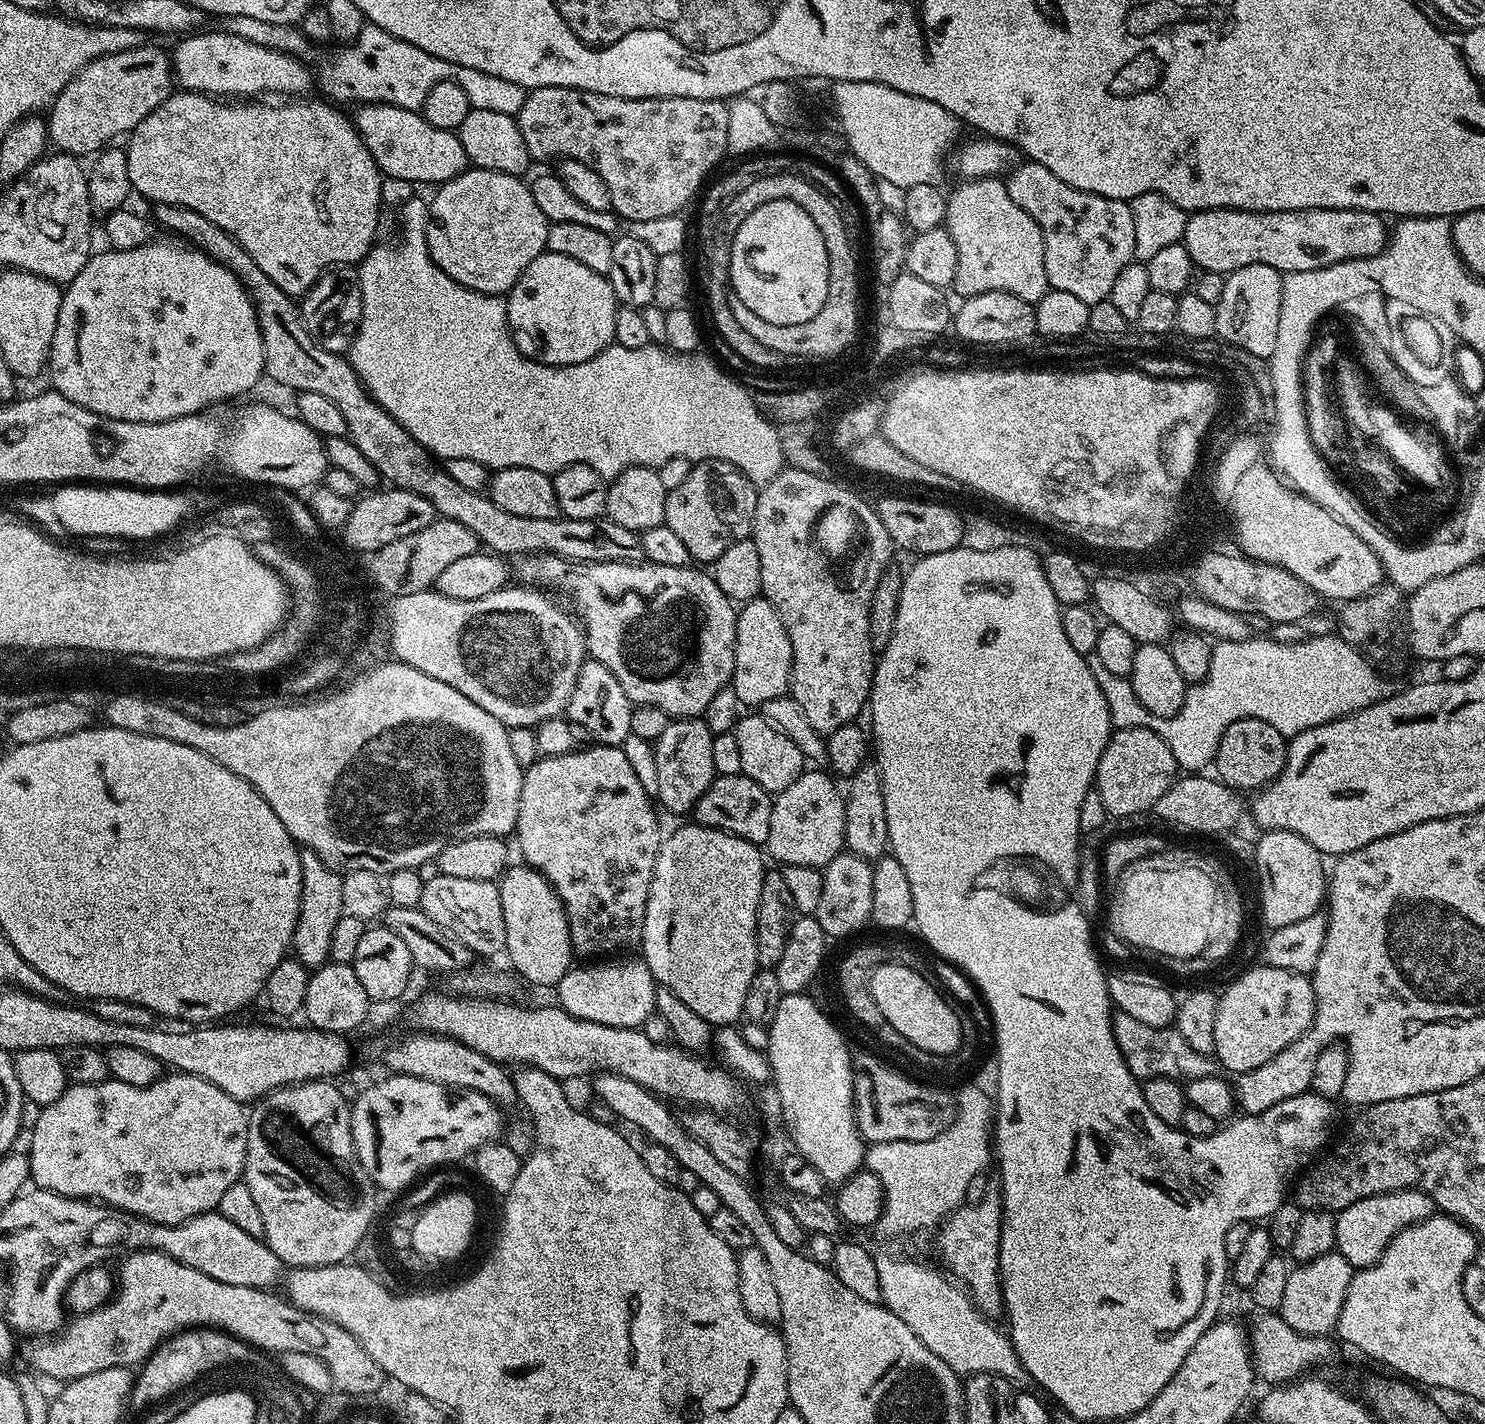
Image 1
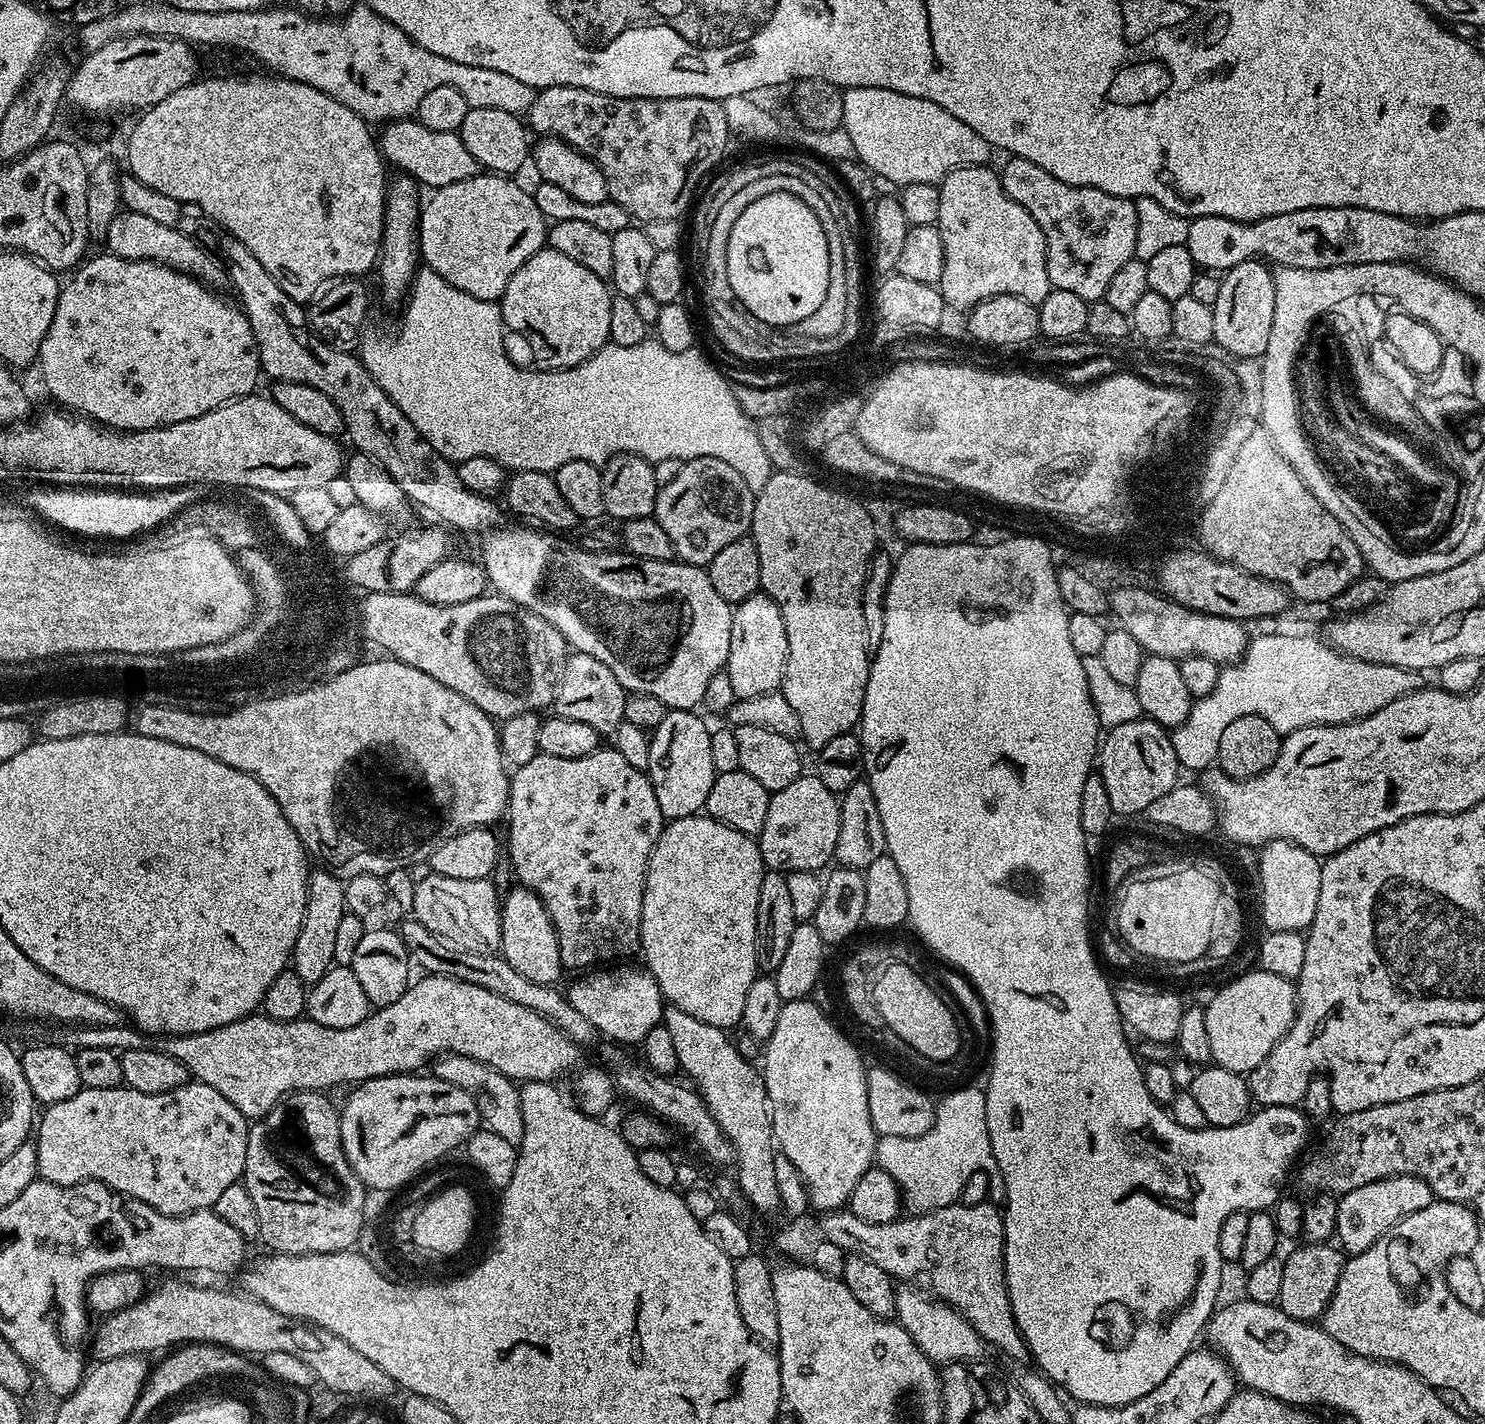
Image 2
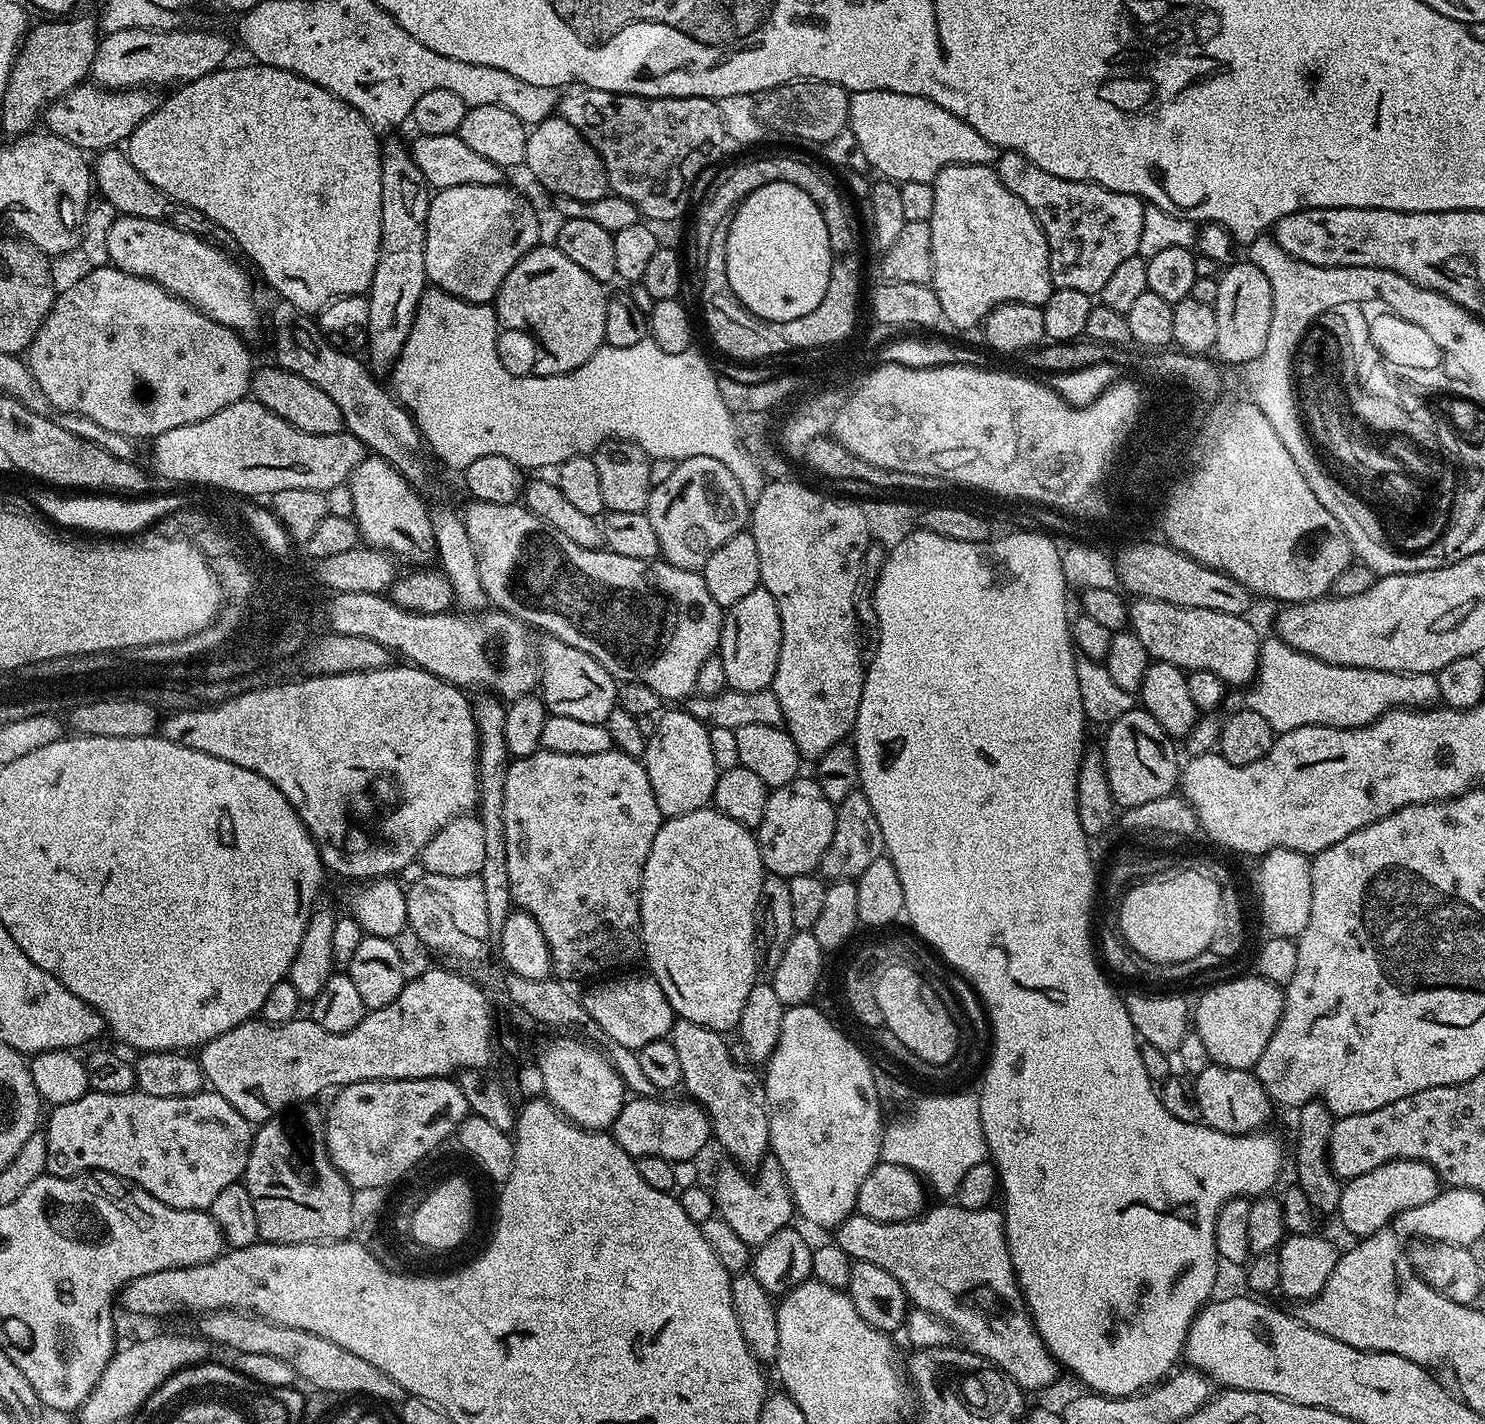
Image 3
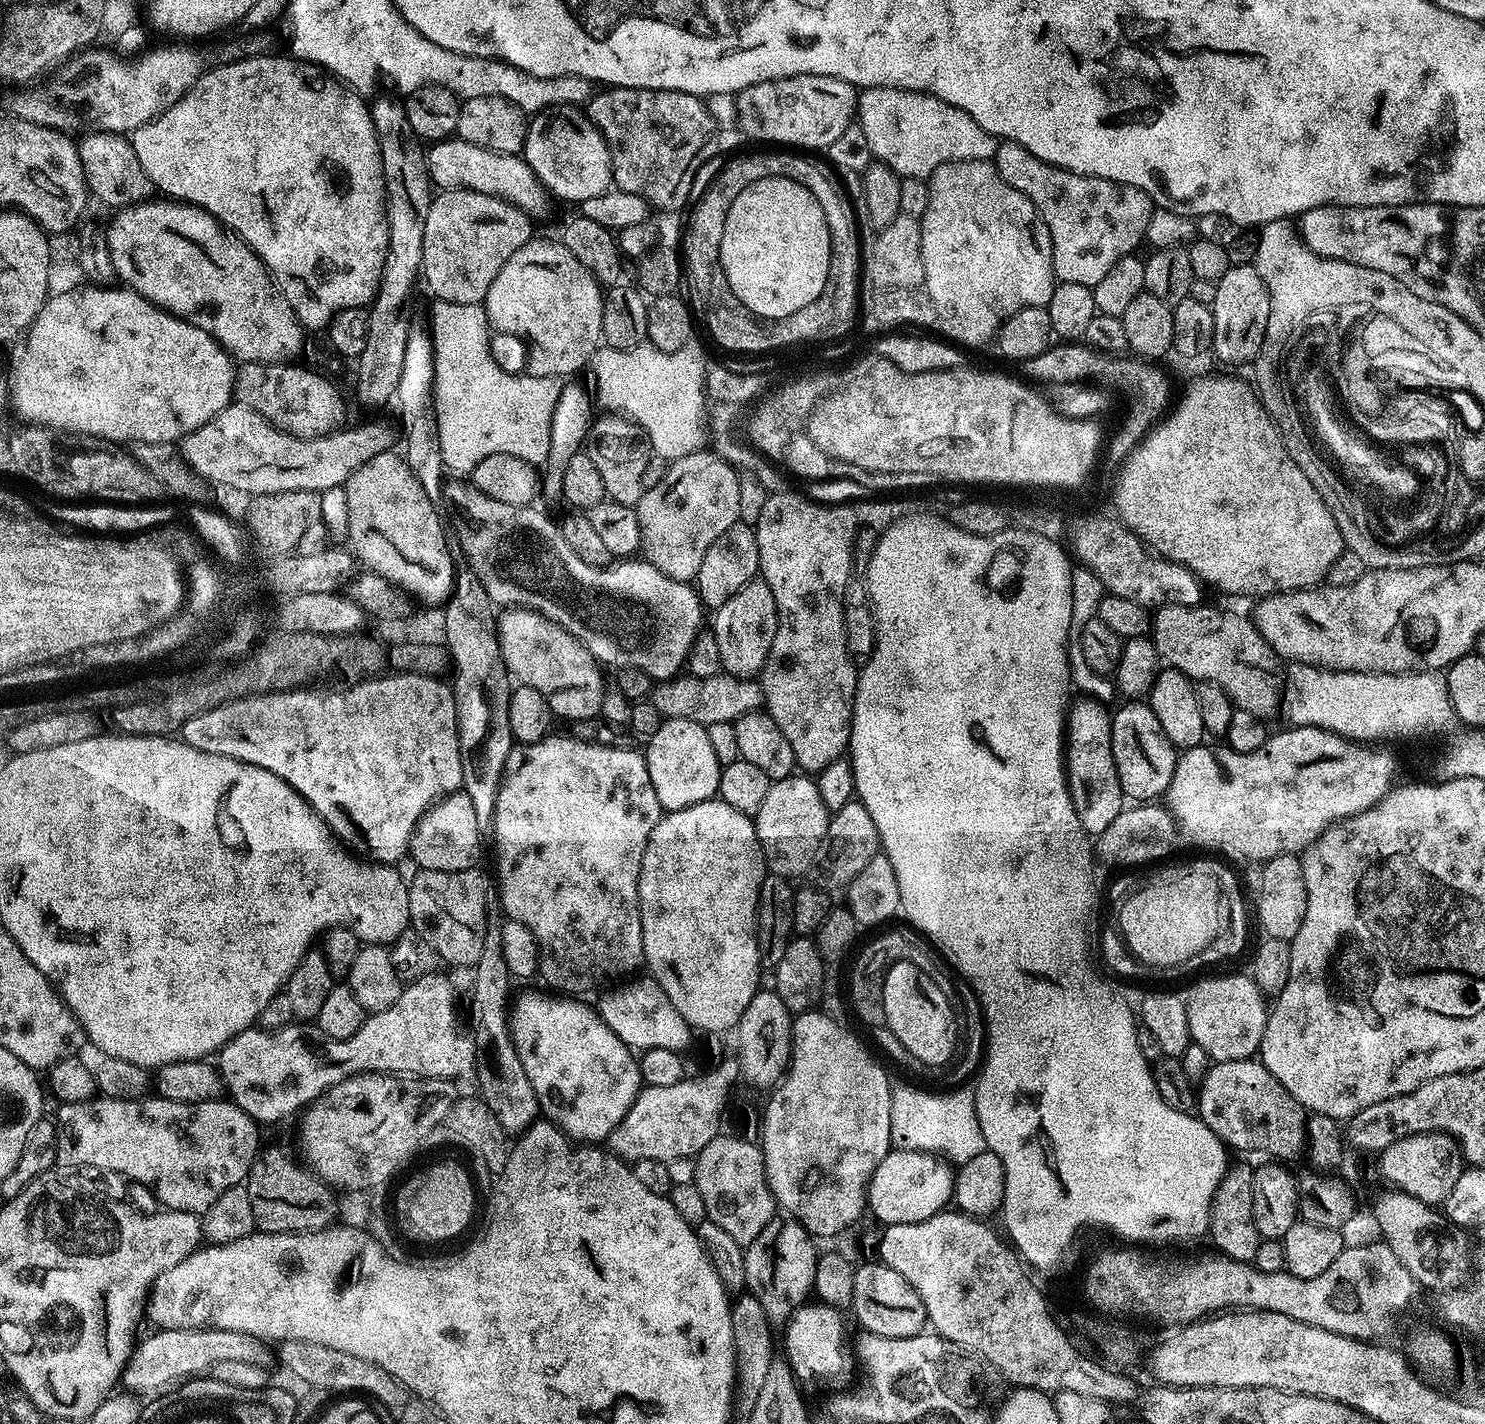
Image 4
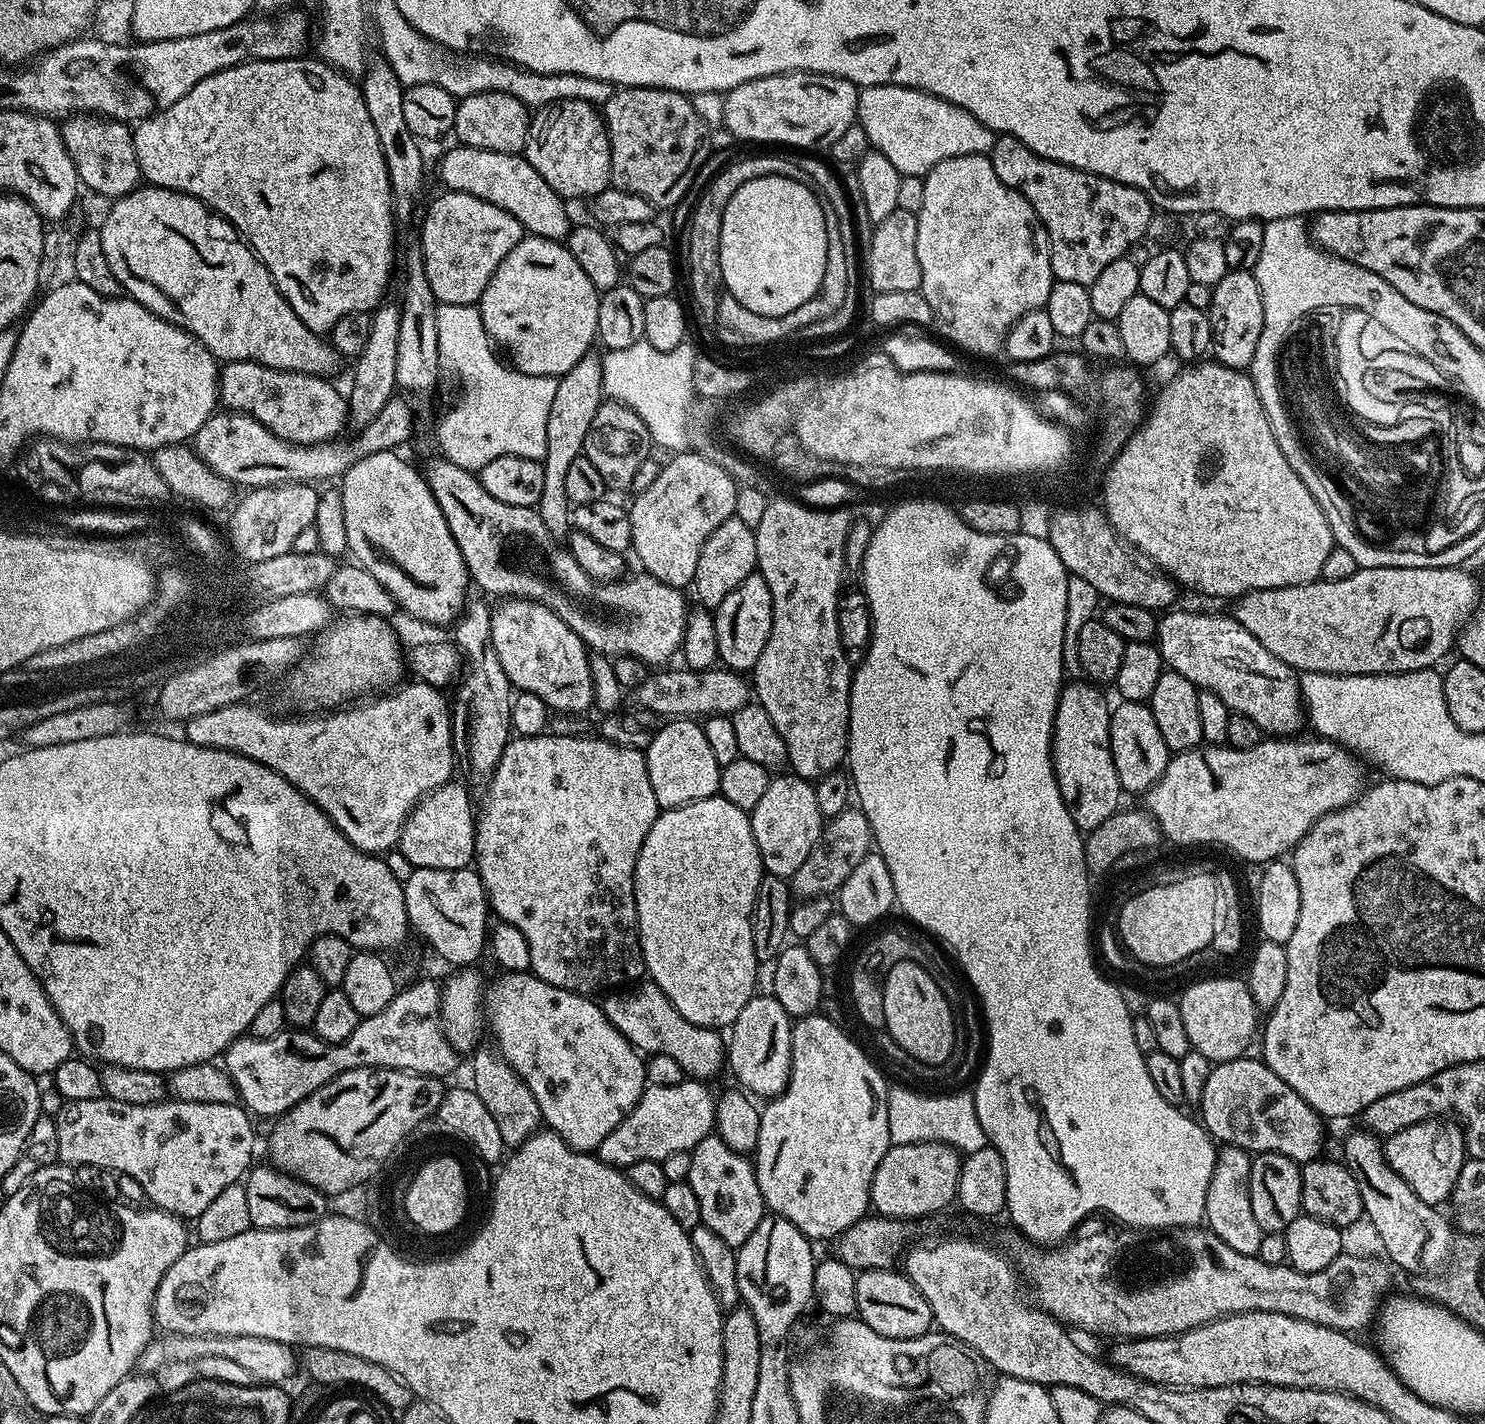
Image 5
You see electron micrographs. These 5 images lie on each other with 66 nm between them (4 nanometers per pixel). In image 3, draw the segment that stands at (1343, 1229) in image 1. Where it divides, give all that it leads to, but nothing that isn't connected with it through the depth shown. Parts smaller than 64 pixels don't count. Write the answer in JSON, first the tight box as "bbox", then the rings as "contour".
{"bbox":[1338,1160,1442,1238],"contour":[[[1391,1160],[1358,1178],[1347,1181],[1340,1189],[1340,1207],[1338,1217],[1344,1223],[1348,1232],[1353,1232],[1356,1238],[1372,1236],[1380,1228],[1388,1228],[1395,1221],[1397,1215],[1408,1208],[1426,1206],[1442,1190],[1440,1175],[1424,1160]]]}

